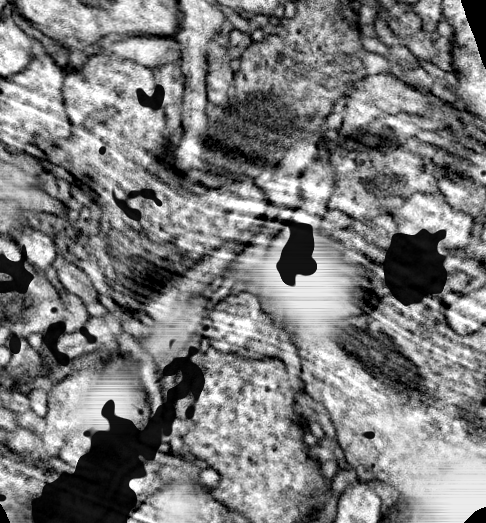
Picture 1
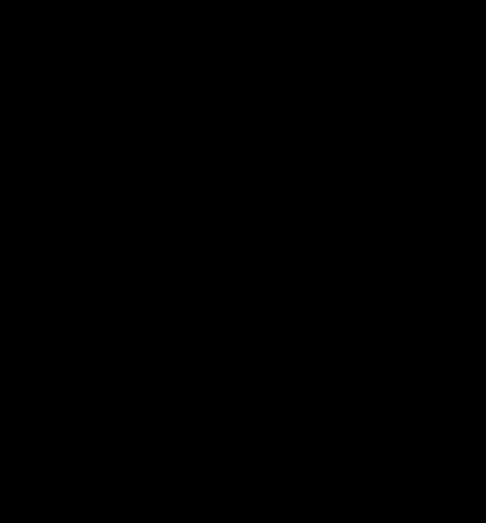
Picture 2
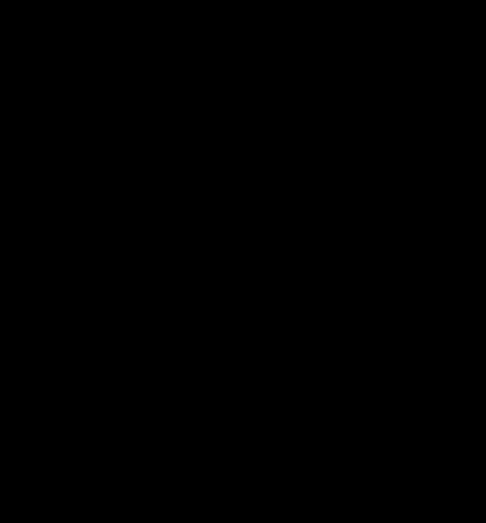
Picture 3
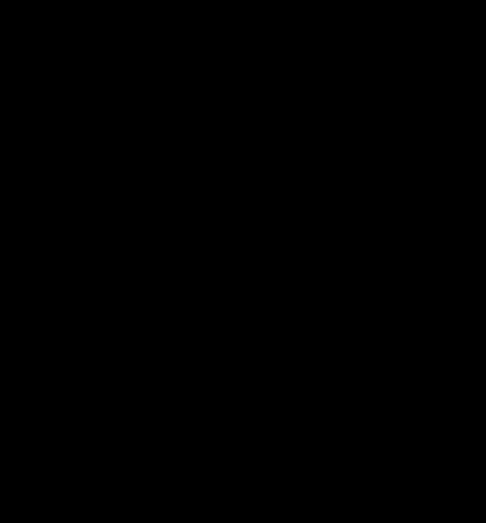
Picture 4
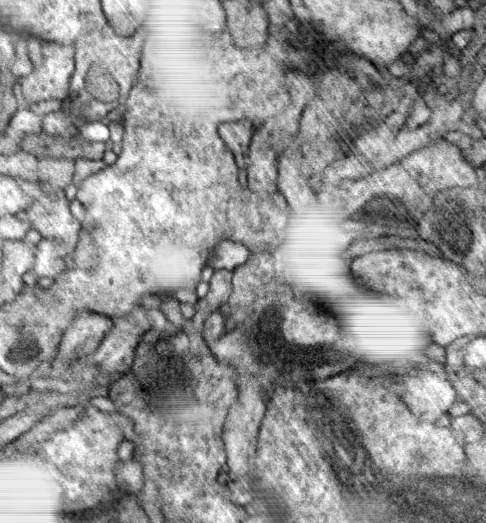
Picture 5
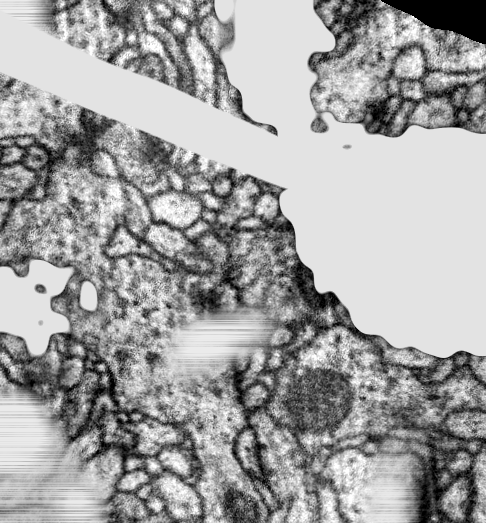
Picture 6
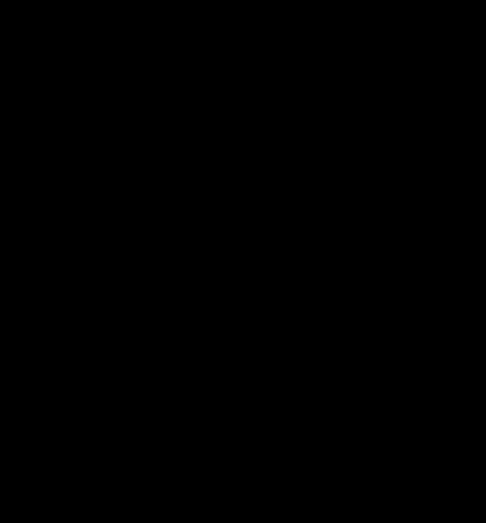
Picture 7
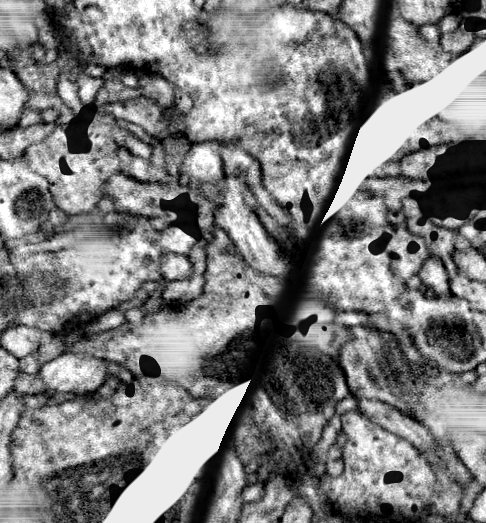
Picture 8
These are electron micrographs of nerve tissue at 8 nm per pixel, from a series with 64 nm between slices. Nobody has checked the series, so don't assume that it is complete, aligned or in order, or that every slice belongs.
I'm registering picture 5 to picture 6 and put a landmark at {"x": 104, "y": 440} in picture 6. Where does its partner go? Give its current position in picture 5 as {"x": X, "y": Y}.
{"x": 41, "y": 184}

